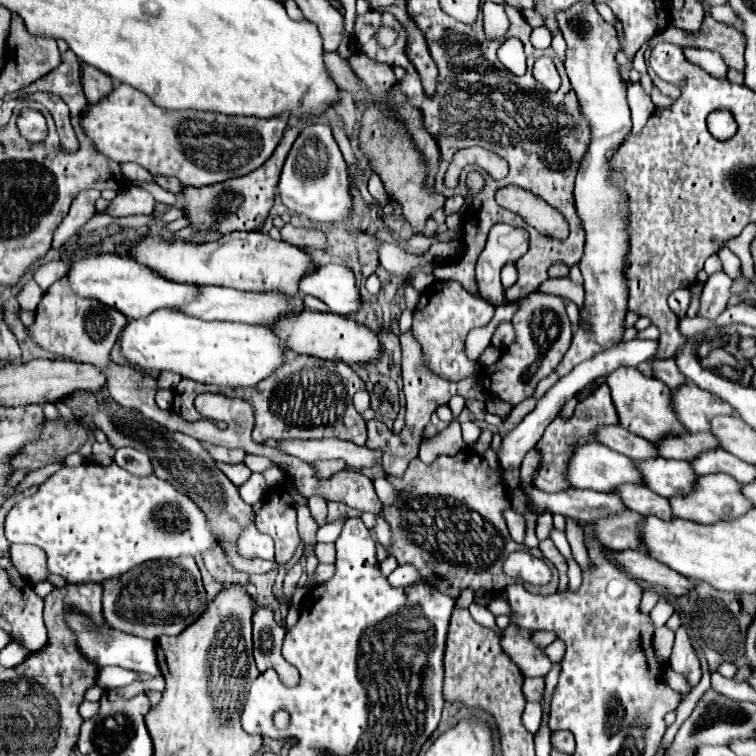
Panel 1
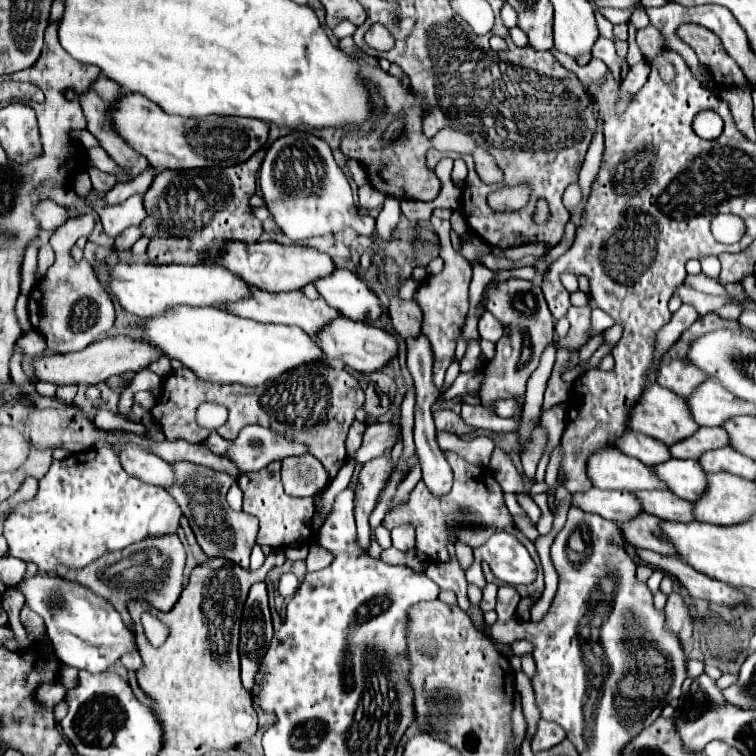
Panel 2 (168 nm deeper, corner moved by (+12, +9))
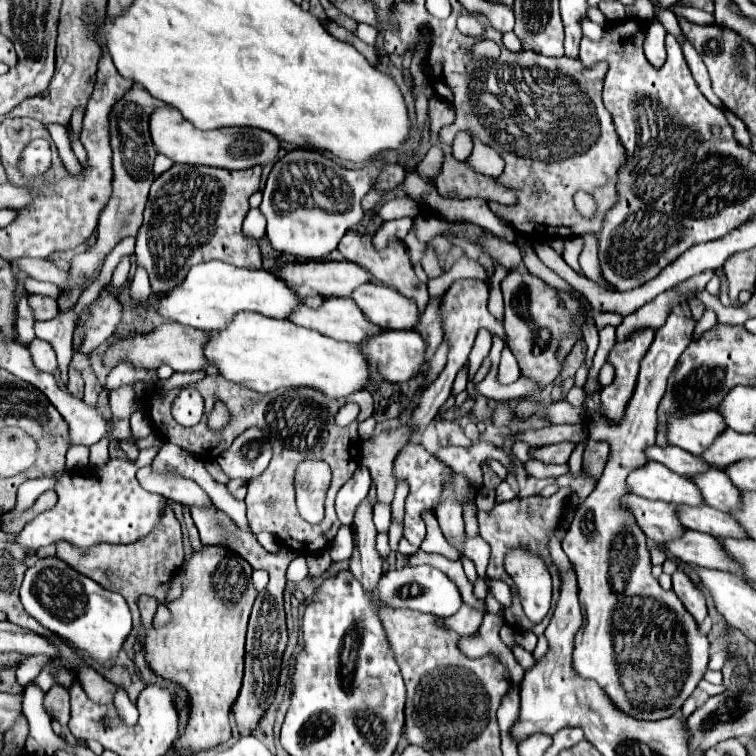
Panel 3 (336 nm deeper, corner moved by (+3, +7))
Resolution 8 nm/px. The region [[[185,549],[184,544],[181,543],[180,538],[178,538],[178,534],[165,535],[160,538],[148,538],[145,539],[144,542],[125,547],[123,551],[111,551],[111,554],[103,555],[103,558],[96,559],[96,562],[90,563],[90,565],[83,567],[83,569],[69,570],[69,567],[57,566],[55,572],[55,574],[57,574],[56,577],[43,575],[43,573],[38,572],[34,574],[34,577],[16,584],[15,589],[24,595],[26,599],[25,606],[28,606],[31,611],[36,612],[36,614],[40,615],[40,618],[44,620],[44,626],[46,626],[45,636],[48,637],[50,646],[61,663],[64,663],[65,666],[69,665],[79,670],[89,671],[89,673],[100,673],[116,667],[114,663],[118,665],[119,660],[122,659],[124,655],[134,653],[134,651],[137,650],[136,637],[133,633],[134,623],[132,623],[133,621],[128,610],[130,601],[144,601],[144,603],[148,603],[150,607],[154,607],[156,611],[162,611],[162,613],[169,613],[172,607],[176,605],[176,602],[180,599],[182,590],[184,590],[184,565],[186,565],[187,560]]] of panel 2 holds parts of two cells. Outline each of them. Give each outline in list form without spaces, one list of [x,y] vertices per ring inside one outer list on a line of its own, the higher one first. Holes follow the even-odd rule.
[[[165,535],[160,538],[148,538],[144,542],[125,547],[123,551],[111,551],[87,567],[69,570],[69,567],[57,566],[55,574],[66,580],[79,583],[93,591],[98,597],[110,603],[120,613],[124,626],[133,630],[128,610],[130,601],[144,601],[156,611],[169,613],[176,605],[184,590],[184,565],[186,565],[185,546],[177,535]]]
[[[38,572],[16,584],[15,589],[24,595],[25,606],[44,620],[45,636],[54,654],[65,666],[100,673],[116,667],[114,663],[118,665],[124,655],[137,650],[133,630],[124,626],[120,613],[87,587],[60,576]]]

